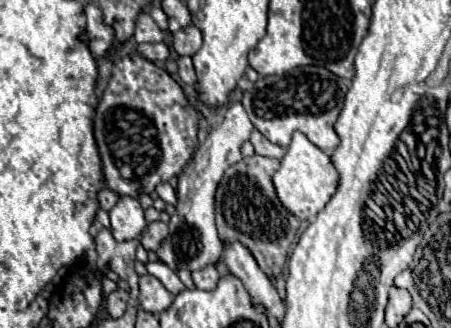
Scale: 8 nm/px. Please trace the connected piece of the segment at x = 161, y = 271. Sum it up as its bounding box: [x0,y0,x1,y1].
[145,261,185,295]

